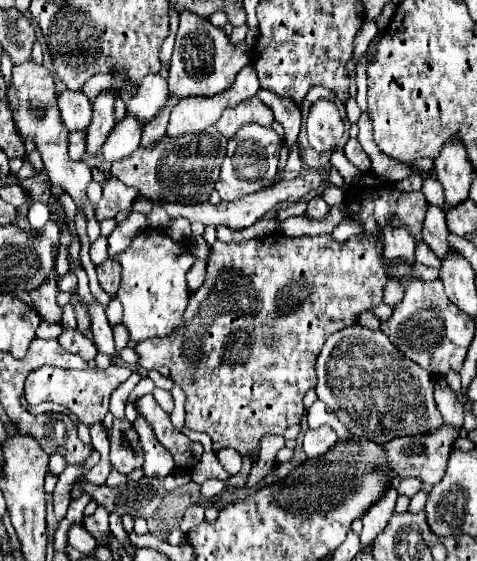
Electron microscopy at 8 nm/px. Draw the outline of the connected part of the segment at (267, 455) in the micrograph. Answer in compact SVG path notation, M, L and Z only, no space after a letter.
M268 435L262 438L258 462L252 465L245 486L249 492L259 489L261 481L271 472L278 451L283 447L285 447L285 438L282 435Z

